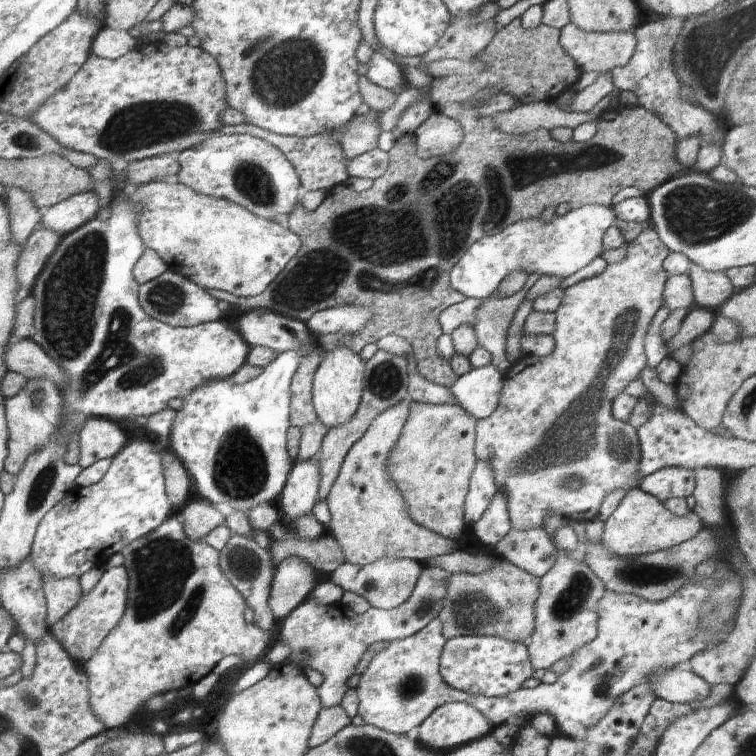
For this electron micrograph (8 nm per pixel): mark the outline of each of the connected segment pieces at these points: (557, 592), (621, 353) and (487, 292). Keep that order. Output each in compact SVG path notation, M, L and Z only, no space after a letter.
M562 557L540 579L538 598L534 601L535 627L527 641L532 666L553 669L560 659L572 658L597 635L597 608L607 589L601 578L584 563Z
M649 223L640 232L639 236L626 243L627 256L620 263L609 264L604 272L589 280L584 280L575 286L565 289L562 304L556 309L555 327L552 336L555 340L554 350L545 357L521 355L504 374L505 381L499 392L498 406L488 418L480 419L475 426L474 454L478 461L487 462L494 473L494 482L507 502L507 511L511 522L511 529L527 531L532 528L543 528L543 522L551 515L562 515L569 520L574 518L589 518L596 514L604 497L612 491L626 492L626 490L639 488L639 473L637 464L641 457L639 450L639 438L637 429L630 423L619 421L612 414L613 400L623 392L624 388L636 378L640 378L641 372L646 366L646 353L644 353L644 337L648 327L654 318L654 314L663 305L663 288L668 274L664 270L663 262L669 255L666 245L660 240L658 233Z
M584 205L572 209L564 216L556 218L545 224L541 216L536 220L518 221L501 230L494 236L483 236L480 240L472 243L452 267L450 273L450 286L455 291L461 292L465 297L487 299L496 292L501 280L512 271L527 270L528 274L536 273L539 276L550 275L562 277L563 280L590 264L594 258L603 252L602 237L616 218L610 207L602 205Z

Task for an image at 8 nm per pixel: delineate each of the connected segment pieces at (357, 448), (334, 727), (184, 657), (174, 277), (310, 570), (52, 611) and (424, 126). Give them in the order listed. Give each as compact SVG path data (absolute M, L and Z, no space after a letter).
M406 398L376 415L368 430L350 447L338 476L325 500L331 514L328 529L338 541L348 563L367 565L388 557L412 559L421 564L433 558L461 550L460 541L450 540L416 524L407 513L406 503L393 485L387 471L390 450L405 425L409 404Z
M342 705L322 708L314 726L311 728L311 735L308 741L309 748L318 746L332 738L339 730L342 730L351 722Z
M180 516L168 517L156 530L131 542L121 552L129 574L125 613L106 635L96 654L84 664L89 680L90 708L105 729L124 729L127 720L143 711L149 700L170 690L194 686L224 656L242 656L249 665L264 654L271 640L268 631L244 620L244 597L224 576L219 567L219 551L204 540L192 540L184 530Z
M170 269L158 278L139 285L139 305L150 318L173 327L193 327L200 323L217 321L220 317L217 300L207 289Z
M292 557L281 560L274 568L269 594L269 607L275 620L286 618L301 602L308 599L309 592L320 580L320 572L309 563Z
M47 575L43 580L43 591L47 606L46 624L48 628L65 617L65 614L77 605L82 594L78 577L59 579Z
M435 111L414 132L417 155L429 159L451 153L461 145L464 131L461 124L443 111Z

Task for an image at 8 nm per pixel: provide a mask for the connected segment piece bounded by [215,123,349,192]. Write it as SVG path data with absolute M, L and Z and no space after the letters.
M244 123L242 125L224 125L218 131L218 135L225 135L230 133L248 133L252 136L264 139L266 142L272 143L284 156L288 162L292 164L296 174L299 176L300 188L302 192L310 190L327 190L329 191L334 186L346 182L349 174L347 173L346 166L348 163L343 158L341 144L335 141L331 134L320 133L311 137L297 137L297 136L280 136L276 133L271 133L266 129L249 125Z

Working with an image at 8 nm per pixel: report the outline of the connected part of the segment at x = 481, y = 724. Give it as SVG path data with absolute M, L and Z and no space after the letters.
M446 703L439 706L419 726L417 740L428 749L450 752L492 733L489 720L466 703Z

